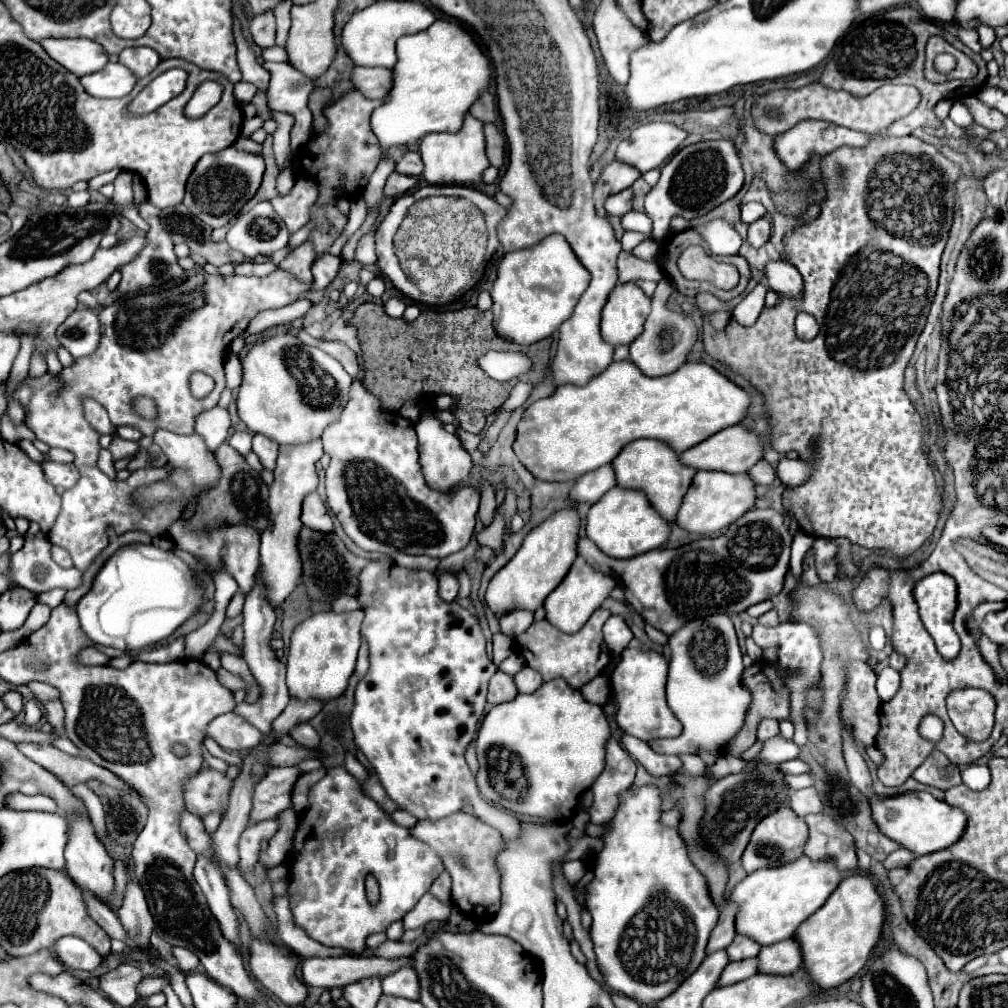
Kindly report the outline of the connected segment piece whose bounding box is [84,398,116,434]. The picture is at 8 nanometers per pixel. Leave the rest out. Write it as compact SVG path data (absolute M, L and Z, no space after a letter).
M90 398L84 400L84 416L90 422L90 426L96 428L100 434L116 432L116 426L110 422L108 412L96 400L90 400Z

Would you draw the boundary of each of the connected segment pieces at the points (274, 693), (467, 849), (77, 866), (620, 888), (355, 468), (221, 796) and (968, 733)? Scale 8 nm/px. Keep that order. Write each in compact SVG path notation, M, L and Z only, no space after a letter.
M256 576L256 586L250 592L250 596L246 596L244 614L242 614L244 616L244 622L242 622L242 628L244 628L244 652L242 652L242 658L246 660L250 672L254 674L254 680L256 680L256 684L260 688L260 696L252 704L248 704L248 702L238 704L234 712L238 716L246 718L262 734L268 734L270 728L272 728L274 718L278 718L282 714L282 710L286 708L290 696L288 696L288 688L286 688L286 666L284 666L284 662L280 662L276 658L276 652L270 646L274 624L276 624L276 612L266 602L266 596L262 596L262 588L264 586L260 584L260 578Z
M456 812L436 822L416 822L410 834L428 844L442 858L446 872L452 876L452 902L464 916L482 918L490 910L492 916L500 910L500 870L496 856L504 848L504 838L496 828L466 812Z
M66 816L68 824L70 824L70 840L66 846L66 870L68 876L82 888L86 888L88 892L96 894L98 900L102 902L110 902L110 896L114 894L114 862L112 858L106 854L106 850L102 848L100 840L96 838L94 826L88 818L82 816Z
M642 786L640 790L628 790L622 794L622 802L616 810L616 816L612 818L612 822L608 822L610 832L604 836L604 850L594 858L594 880L586 886L588 888L588 898L586 898L586 908L592 914L592 926L590 926L590 936L594 940L594 952L598 958L598 966L606 970L606 984L618 992L624 994L628 998L638 998L636 1002L640 1002L642 1006L648 1006L652 1002L664 1000L666 996L670 996L706 958L706 944L710 938L710 932L714 928L714 924L718 922L718 908L714 906L710 894L708 894L708 886L706 886L706 878L694 868L694 864L690 862L690 858L686 856L686 848L682 838L678 836L676 828L666 828L660 824L660 790L654 786Z
M360 382L352 384L350 402L342 410L338 422L330 424L324 434L324 452L330 456L326 470L326 494L332 512L340 520L344 532L366 552L380 554L424 554L432 558L444 558L462 550L472 538L480 494L470 486L454 488L450 494L434 492L426 486L416 450L416 432L410 420L400 414L384 412L374 394L370 394Z
M202 766L186 780L182 790L184 790L184 804L190 814L204 818L212 812L220 812L220 816L224 816L228 810L232 780L226 778L224 772Z
M978 688L954 690L948 696L948 714L960 734L970 740L988 738L994 726L996 700L990 692Z

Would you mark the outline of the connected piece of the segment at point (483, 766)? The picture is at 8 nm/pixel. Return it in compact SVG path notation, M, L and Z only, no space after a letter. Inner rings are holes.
M562 678L544 682L536 692L518 694L514 700L494 706L484 716L476 736L476 754L480 762L476 780L480 794L484 800L518 814L548 820L572 818L578 804L576 798L602 774L606 764L606 740L610 740L610 736L610 724L600 706L584 700L582 692L570 688ZM494 746L508 748L522 758L528 782L528 792L522 800L506 800L492 788L486 756Z

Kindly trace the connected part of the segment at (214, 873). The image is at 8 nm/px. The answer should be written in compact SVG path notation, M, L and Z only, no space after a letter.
M198 856L194 866L194 880L204 892L210 912L216 916L226 940L230 940L232 944L238 944L238 920L230 904L228 888L222 872L208 858Z

